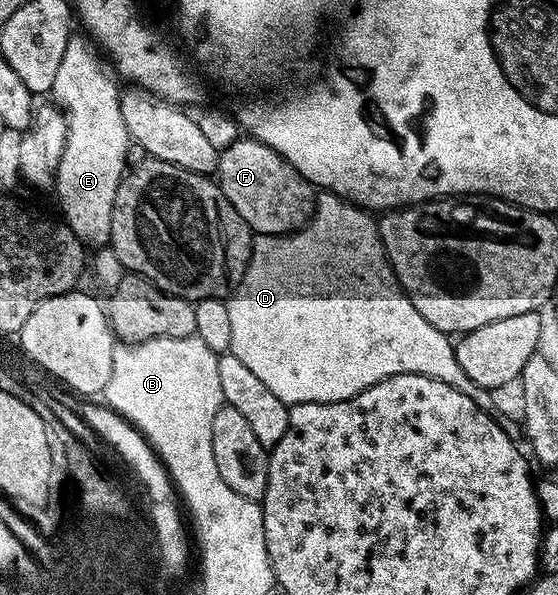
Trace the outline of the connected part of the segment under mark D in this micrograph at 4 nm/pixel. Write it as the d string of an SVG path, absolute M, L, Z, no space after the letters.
M321 191L316 196L313 205L313 218L300 231L295 231L291 235L257 235L253 240L253 252L249 258L247 269L243 273L243 281L227 299L231 313L229 351L235 357L239 357L239 361L243 361L243 365L247 365L247 369L251 369L251 373L255 373L255 377L259 377L259 381L263 381L263 385L267 385L267 389L271 389L271 393L275 393L275 397L279 397L279 401L290 405L347 401L351 397L363 393L363 389L371 389L371 385L379 385L379 381L387 381L387 377L395 377L399 373L415 373L444 381L447 385L459 389L459 393L467 393L467 397L471 397L471 401L475 401L475 405L479 405L482 411L492 412L494 396L487 388L475 385L475 381L471 381L471 377L467 377L467 373L463 373L463 368L459 366L457 360L454 340L445 332L435 329L435 325L431 325L431 321L424 319L419 314L419 309L415 309L415 305L411 305L407 293L401 288L391 269L377 225L378 220L366 208L349 203L345 199L339 198L338 195L331 194L330 191Z

